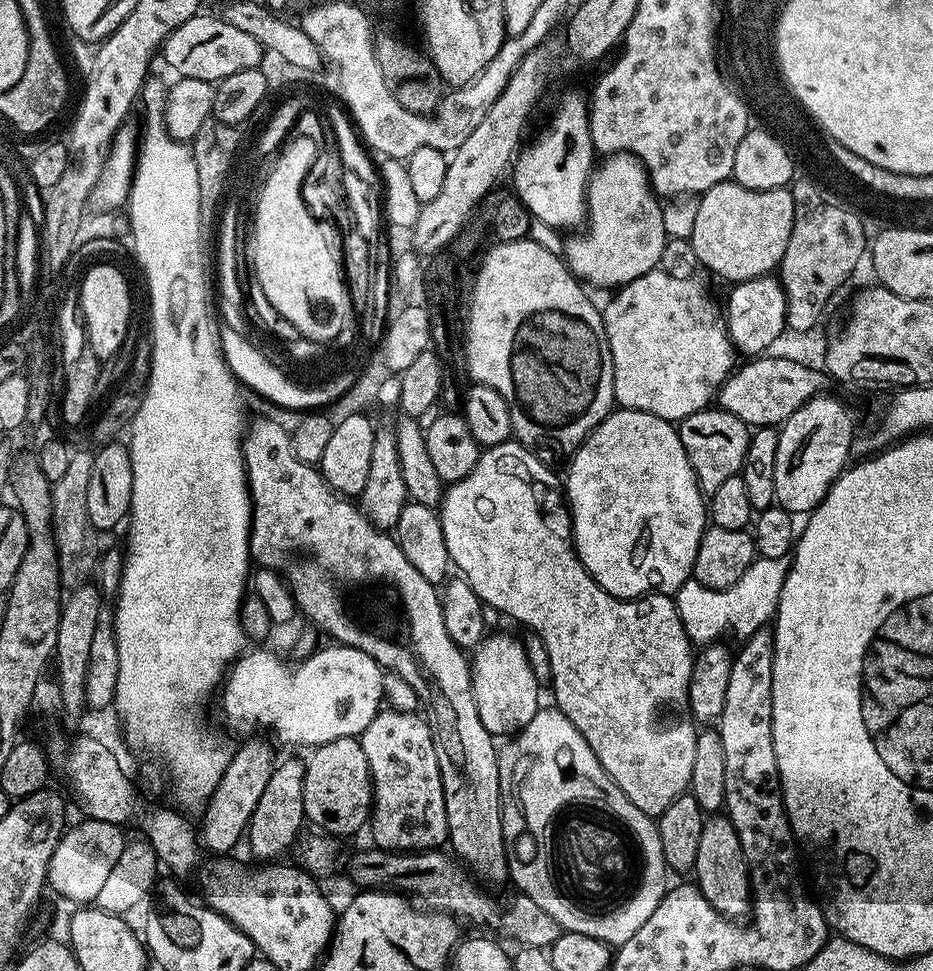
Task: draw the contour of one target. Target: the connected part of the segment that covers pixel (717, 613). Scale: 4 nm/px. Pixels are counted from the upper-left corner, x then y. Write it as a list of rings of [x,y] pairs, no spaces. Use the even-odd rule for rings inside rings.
[[[757,558],[752,561],[746,574],[729,588],[707,588],[697,580],[689,579],[675,592],[676,609],[682,618],[682,626],[688,639],[696,646],[717,643],[727,632],[733,632],[739,638],[752,636],[773,619],[780,601],[780,591],[788,576],[787,559],[768,560]]]

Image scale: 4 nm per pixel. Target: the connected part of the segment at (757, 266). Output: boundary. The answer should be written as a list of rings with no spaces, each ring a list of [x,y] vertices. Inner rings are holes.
[[[729,178],[710,186],[710,190],[702,193],[695,204],[696,213],[692,216],[692,252],[700,259],[701,266],[709,268],[714,275],[731,282],[767,276],[786,254],[786,242],[790,242],[794,226],[794,198],[787,187],[750,190]]]

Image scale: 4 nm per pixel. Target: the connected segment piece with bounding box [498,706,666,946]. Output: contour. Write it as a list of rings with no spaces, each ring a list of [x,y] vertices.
[[[555,706],[541,707],[540,711],[534,714],[534,718],[526,727],[520,729],[507,741],[508,744],[499,749],[498,754],[504,757],[504,786],[500,789],[500,796],[612,796],[612,806],[617,821],[624,824],[636,835],[636,840],[640,843],[640,852],[644,855],[644,877],[640,880],[640,885],[636,888],[636,893],[628,901],[621,903],[614,910],[613,916],[607,916],[604,920],[587,920],[585,916],[580,916],[576,908],[568,908],[564,900],[556,900],[552,888],[548,888],[548,880],[544,876],[536,876],[536,880],[528,880],[522,888],[528,888],[525,895],[532,892],[530,898],[558,922],[561,929],[566,932],[577,932],[578,934],[590,934],[590,938],[598,938],[603,944],[609,946],[619,946],[630,942],[634,934],[640,929],[646,918],[658,910],[666,891],[664,884],[664,872],[666,865],[662,854],[662,842],[660,841],[660,830],[657,821],[646,815],[626,794],[602,770],[602,762],[594,758],[594,750],[578,734],[578,730],[560,713]]]

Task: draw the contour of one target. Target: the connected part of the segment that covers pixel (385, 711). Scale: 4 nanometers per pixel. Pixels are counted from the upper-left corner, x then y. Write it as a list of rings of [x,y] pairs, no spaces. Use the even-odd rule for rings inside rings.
[[[389,706],[381,707],[380,713],[359,734],[359,742],[370,762],[372,779],[372,814],[370,829],[377,849],[385,852],[422,852],[436,850],[448,838],[446,802],[442,790],[442,774],[438,770],[438,754],[434,754],[432,728],[427,719],[416,712],[403,712]]]

